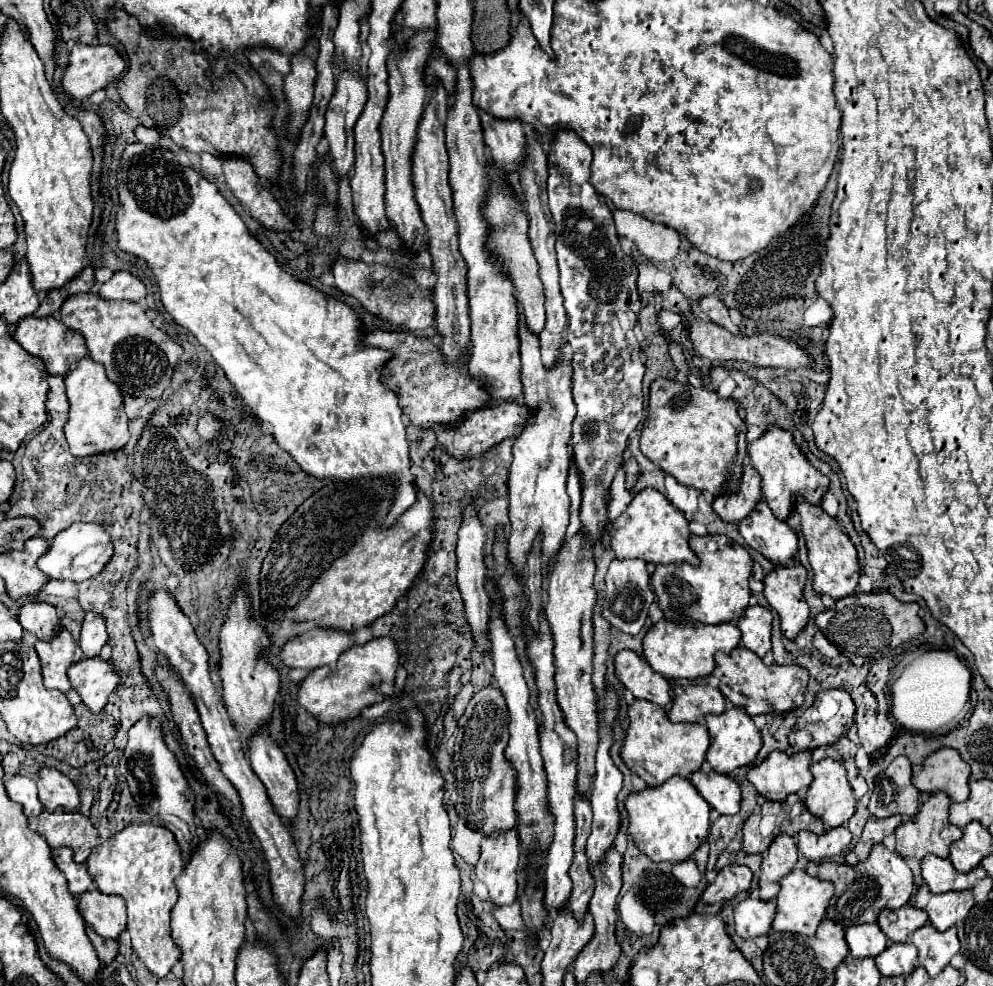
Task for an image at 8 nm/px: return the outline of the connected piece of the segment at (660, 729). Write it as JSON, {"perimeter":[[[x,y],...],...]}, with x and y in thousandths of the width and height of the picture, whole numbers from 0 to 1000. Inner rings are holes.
{"perimeter":[[[638,710],[638,714],[632,716],[632,728],[634,736],[624,767],[653,797],[663,799],[677,787],[693,789],[693,785],[701,783],[711,771],[715,746],[709,734],[679,734],[665,716],[653,710]]]}

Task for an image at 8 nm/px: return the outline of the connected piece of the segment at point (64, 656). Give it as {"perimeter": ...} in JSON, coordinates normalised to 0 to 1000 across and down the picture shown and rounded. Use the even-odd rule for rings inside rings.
{"perimeter":[[[62,635],[56,647],[52,647],[52,651],[36,651],[34,657],[42,673],[44,696],[58,698],[68,704],[70,692],[68,692],[66,680],[73,675],[75,661],[77,661],[77,651],[73,643]]]}

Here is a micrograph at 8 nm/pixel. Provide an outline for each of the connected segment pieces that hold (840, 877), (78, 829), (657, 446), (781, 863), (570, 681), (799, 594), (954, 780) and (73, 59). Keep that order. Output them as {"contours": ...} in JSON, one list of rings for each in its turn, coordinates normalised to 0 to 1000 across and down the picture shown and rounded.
{"contours":[[[[882,856],[868,876],[854,878],[854,876],[842,876],[842,874],[828,874],[826,892],[840,895],[842,903],[836,913],[836,919],[832,923],[832,929],[850,941],[858,937],[870,937],[870,935],[882,935],[886,923],[896,921],[902,923],[910,919],[920,903],[920,888],[918,882],[914,880],[912,872],[904,868],[900,862],[894,862],[890,856]]],[[[44,822],[40,828],[30,830],[30,840],[44,848],[50,860],[73,860],[77,874],[87,874],[91,862],[99,858],[97,840],[93,838],[91,830],[81,824]]],[[[663,383],[657,387],[645,456],[685,491],[705,499],[713,497],[719,503],[723,503],[725,497],[743,498],[751,452],[751,432],[743,422],[741,406],[723,404],[719,396],[709,391],[699,394],[681,385]]],[[[785,846],[769,864],[765,884],[765,911],[779,913],[785,903],[785,892],[802,878],[804,860],[798,848]]],[[[580,542],[574,550],[568,550],[562,564],[560,564],[560,574],[556,578],[556,582],[552,584],[550,590],[550,598],[552,598],[552,613],[548,617],[550,627],[554,631],[556,637],[556,645],[558,645],[558,673],[560,673],[560,708],[564,712],[564,718],[568,722],[568,730],[572,734],[572,738],[580,744],[582,748],[582,801],[592,805],[592,797],[594,797],[594,787],[598,785],[598,765],[600,765],[600,757],[602,757],[602,728],[600,728],[600,706],[598,706],[598,696],[596,696],[596,615],[600,613],[600,600],[596,596],[596,588],[598,588],[598,562],[596,562],[596,550],[592,550],[592,546],[588,546],[586,542]]],[[[806,572],[783,574],[769,586],[769,604],[777,619],[783,621],[788,643],[794,649],[802,649],[802,645],[812,637],[816,625],[810,606],[810,592],[812,576]]],[[[947,759],[931,771],[931,781],[918,789],[926,803],[951,803],[959,813],[971,813],[977,805],[975,775],[959,759]]],[[[77,45],[62,77],[62,91],[73,101],[85,101],[107,89],[125,71],[125,61],[111,45]]]]}

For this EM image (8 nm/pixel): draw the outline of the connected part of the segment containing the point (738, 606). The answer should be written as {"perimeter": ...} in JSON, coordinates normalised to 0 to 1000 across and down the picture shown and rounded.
{"perimeter":[[[719,542],[719,544],[697,544],[697,558],[705,566],[705,574],[697,572],[675,572],[661,574],[655,590],[663,604],[665,619],[669,625],[683,633],[727,633],[741,629],[751,617],[755,609],[753,588],[757,582],[757,566],[753,558],[739,548]]]}

